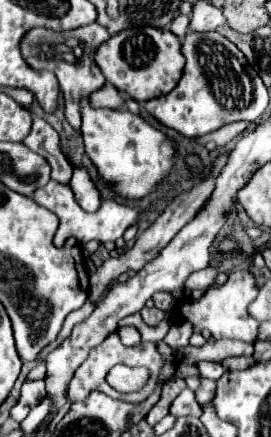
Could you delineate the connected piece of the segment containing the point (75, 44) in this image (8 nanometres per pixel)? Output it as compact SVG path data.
M93 22L89 26L75 28L69 32L33 28L21 40L21 54L23 54L25 62L35 70L43 70L43 68L51 70L59 78L61 90L65 92L65 116L77 132L81 130L81 96L91 96L97 88L101 88L107 82L105 76L101 74L101 70L97 68L93 54L105 40L109 40L109 36L111 34L101 24Z

